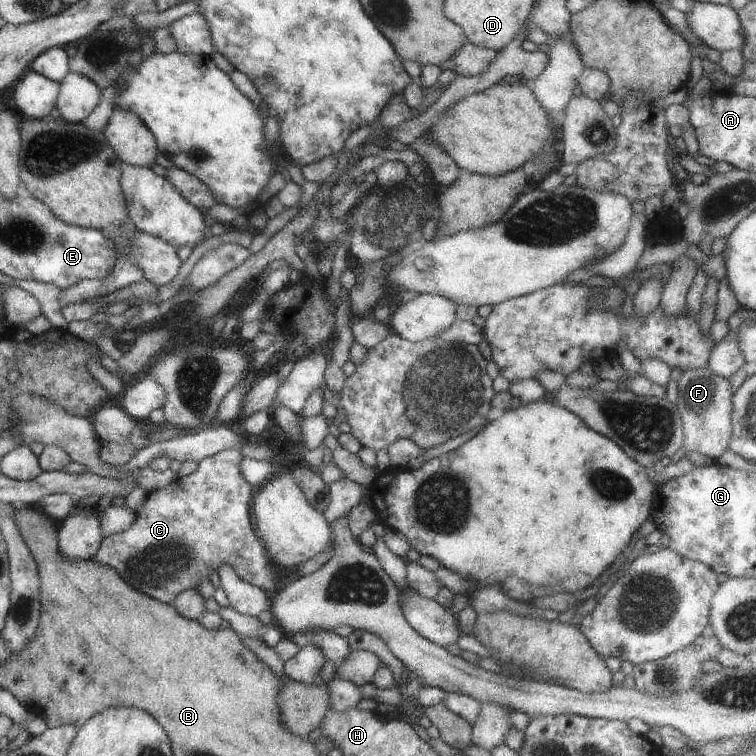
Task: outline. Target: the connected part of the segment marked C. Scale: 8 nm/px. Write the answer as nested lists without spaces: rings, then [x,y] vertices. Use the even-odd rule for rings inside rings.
[[[240,448],[223,449],[209,455],[198,461],[196,470],[190,474],[177,477],[168,485],[146,493],[130,526],[103,537],[91,561],[110,566],[119,577],[127,580],[127,584],[131,584],[131,588],[165,604],[170,604],[180,592],[195,589],[201,580],[207,579],[210,573],[217,572],[217,567],[221,565],[230,566],[242,581],[267,594],[275,592],[277,578],[253,529],[250,509],[255,488],[243,479],[237,468],[241,458]]]

